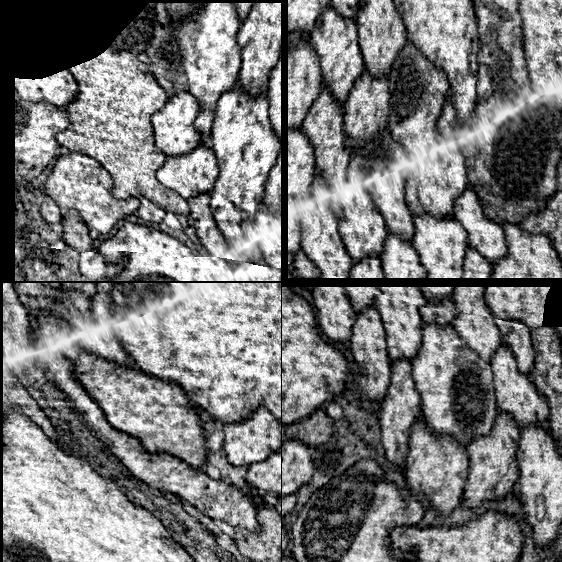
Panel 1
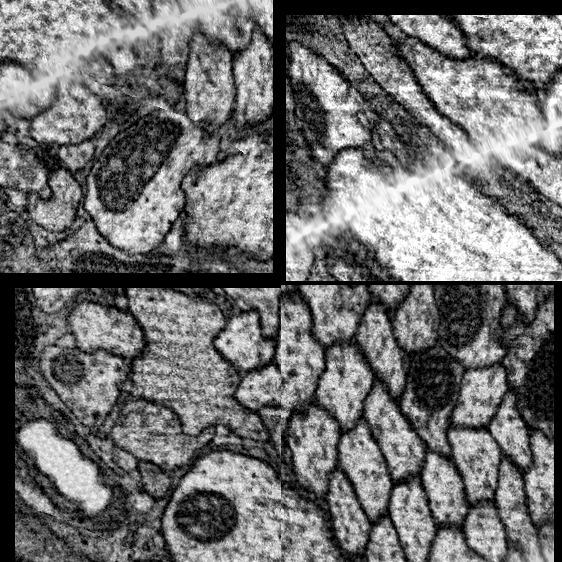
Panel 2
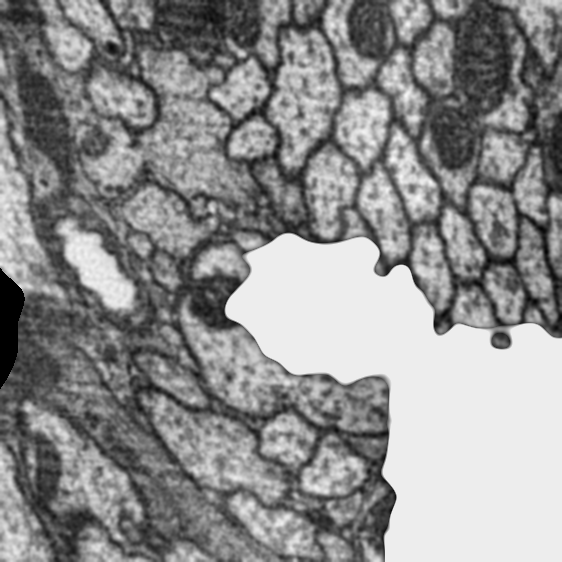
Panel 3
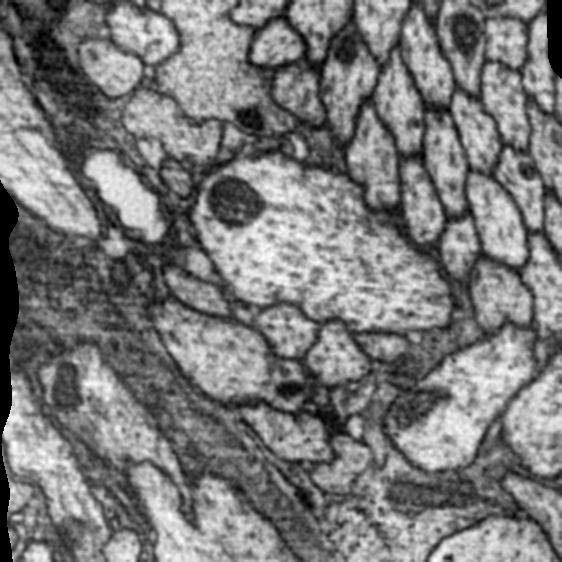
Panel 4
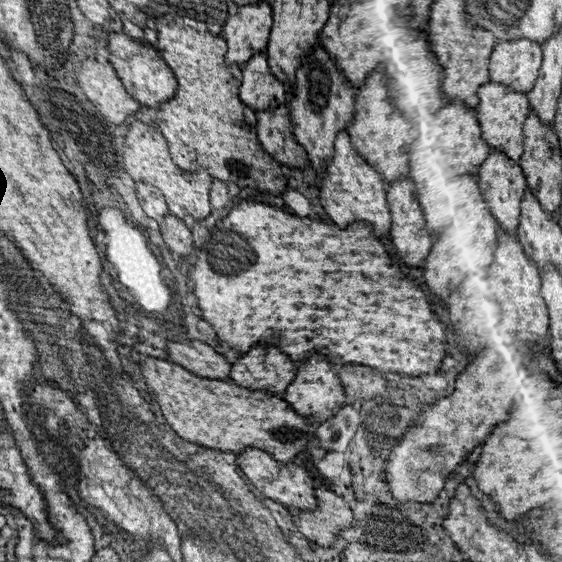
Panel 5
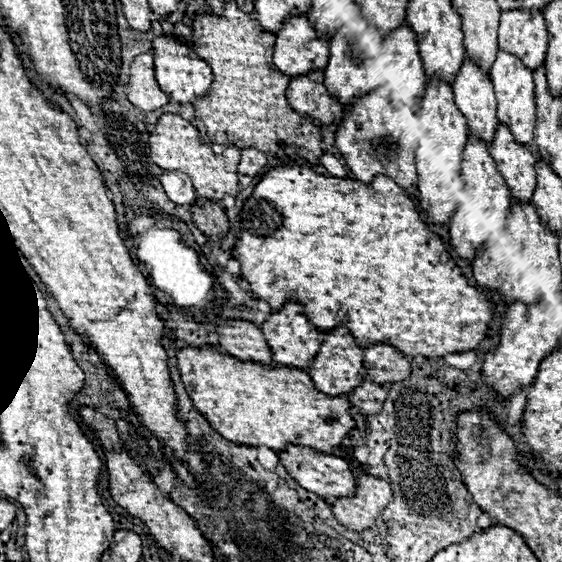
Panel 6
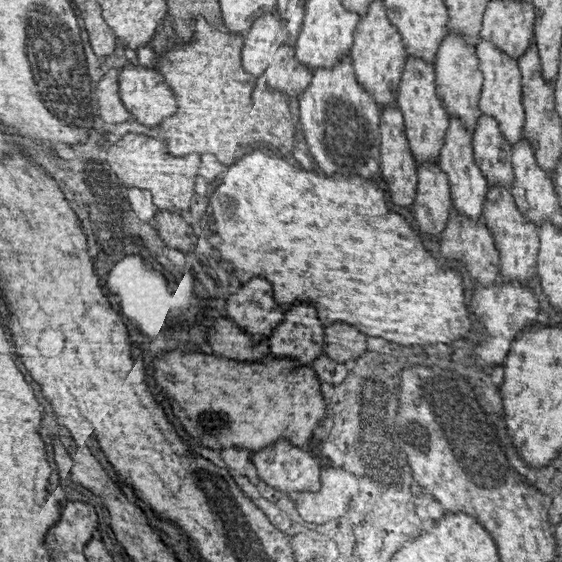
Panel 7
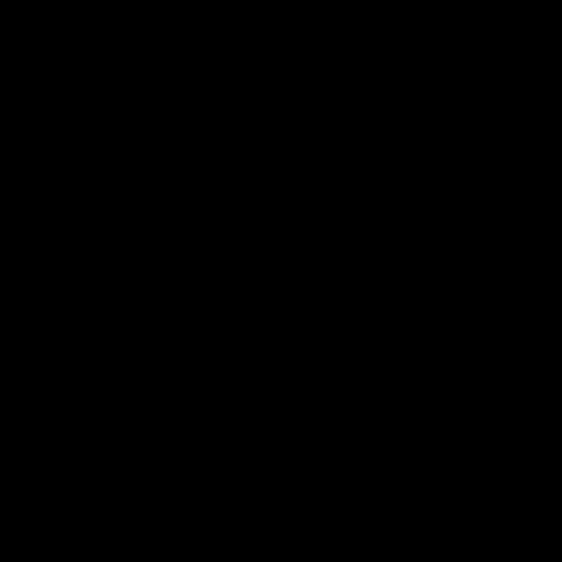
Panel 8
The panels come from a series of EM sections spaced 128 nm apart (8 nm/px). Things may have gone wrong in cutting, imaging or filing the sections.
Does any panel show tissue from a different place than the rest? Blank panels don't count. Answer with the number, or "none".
none

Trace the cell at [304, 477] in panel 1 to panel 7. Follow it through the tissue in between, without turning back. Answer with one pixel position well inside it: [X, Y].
[301, 337]

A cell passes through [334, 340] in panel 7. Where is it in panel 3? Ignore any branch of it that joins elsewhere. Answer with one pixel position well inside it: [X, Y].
[375, 448]

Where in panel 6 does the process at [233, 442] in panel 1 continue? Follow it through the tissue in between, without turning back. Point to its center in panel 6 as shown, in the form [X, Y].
[294, 341]

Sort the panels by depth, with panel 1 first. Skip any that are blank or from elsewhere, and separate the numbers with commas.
1, 2, 3, 4, 5, 6, 7

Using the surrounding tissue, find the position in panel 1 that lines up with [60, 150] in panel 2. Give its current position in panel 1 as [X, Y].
[276, 495]

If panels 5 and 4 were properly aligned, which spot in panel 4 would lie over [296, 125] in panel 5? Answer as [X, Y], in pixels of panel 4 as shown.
[322, 71]

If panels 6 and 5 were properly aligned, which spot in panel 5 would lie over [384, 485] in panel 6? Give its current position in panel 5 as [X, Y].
[354, 509]

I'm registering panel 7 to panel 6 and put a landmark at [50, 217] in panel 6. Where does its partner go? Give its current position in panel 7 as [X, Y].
[5, 224]

